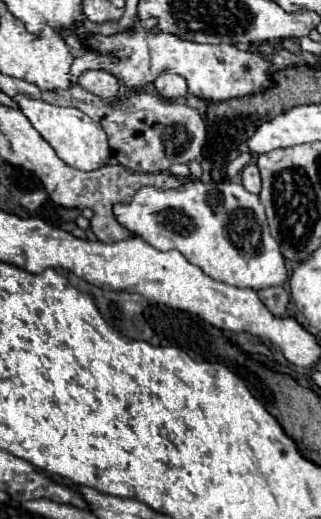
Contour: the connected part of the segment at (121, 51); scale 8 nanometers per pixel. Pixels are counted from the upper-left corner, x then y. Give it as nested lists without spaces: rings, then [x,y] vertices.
[[[134,22],[134,30],[124,34],[90,34],[88,50],[116,54],[120,62],[106,70],[116,78],[122,78],[128,88],[144,88],[148,82],[154,82],[160,72],[184,76],[190,94],[214,102],[246,96],[270,86],[270,64],[264,62],[258,52],[242,52],[232,44],[196,44],[172,34],[154,34],[146,30],[144,22]]]

